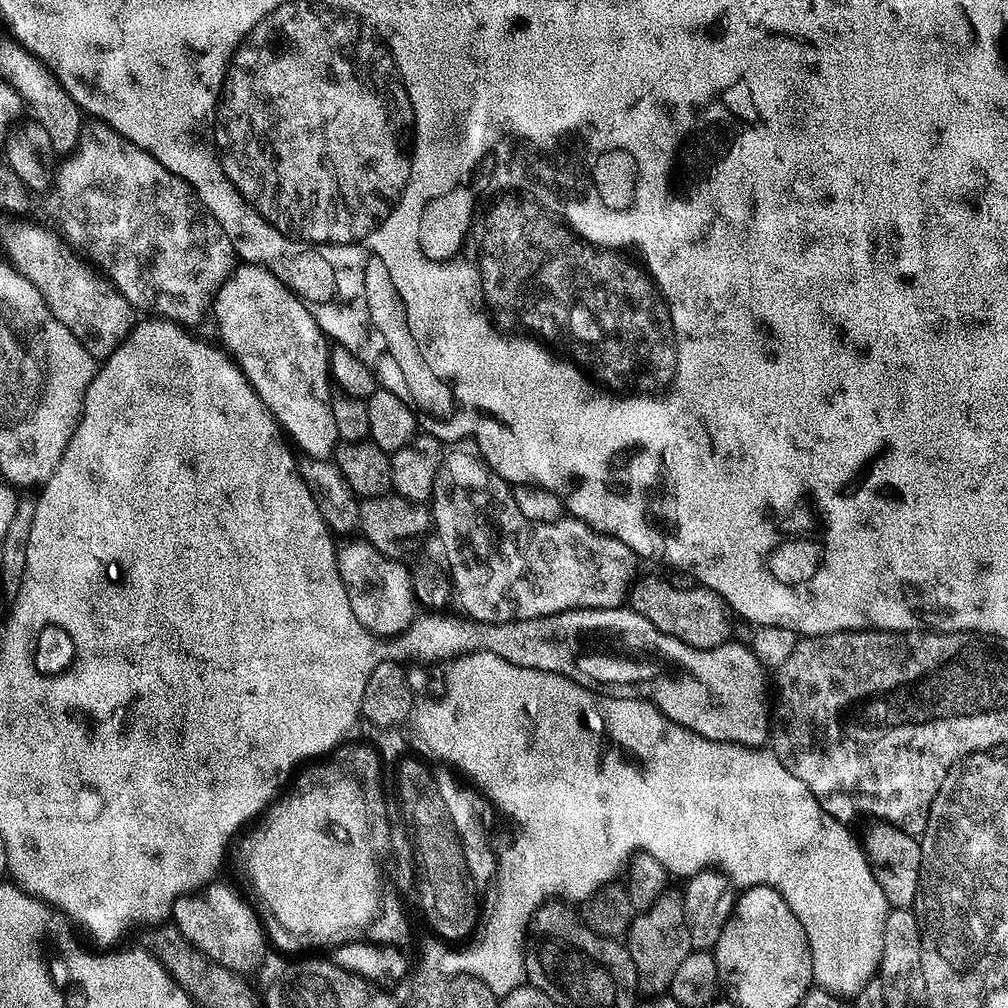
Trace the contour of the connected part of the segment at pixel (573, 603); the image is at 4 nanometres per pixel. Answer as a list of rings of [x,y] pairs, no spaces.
[[[456,446],[456,448],[451,452],[451,450],[445,451],[442,462],[440,463],[440,469],[438,470],[438,478],[434,482],[434,490],[432,491],[432,499],[430,501],[430,520],[434,525],[434,536],[440,539],[440,544],[444,547],[444,552],[448,555],[448,560],[446,559],[446,568],[450,573],[451,587],[454,589],[454,596],[457,600],[460,599],[460,604],[464,609],[462,609],[463,615],[465,617],[472,617],[474,620],[481,620],[484,623],[502,623],[502,622],[514,622],[515,620],[525,620],[526,618],[542,618],[543,616],[549,616],[550,614],[558,614],[559,612],[565,612],[566,610],[574,610],[575,608],[619,608],[628,599],[628,593],[637,579],[638,571],[636,572],[636,563],[638,563],[638,557],[635,552],[630,550],[630,546],[626,546],[622,542],[618,542],[613,536],[604,536],[601,532],[595,532],[590,525],[584,524],[575,518],[561,518],[554,521],[553,524],[543,524],[542,522],[530,522],[530,518],[522,518],[522,510],[518,510],[518,506],[514,506],[514,494],[512,493],[512,488],[510,487],[507,480],[503,480],[500,475],[498,475],[494,469],[489,466],[475,451],[463,452],[463,447]]]

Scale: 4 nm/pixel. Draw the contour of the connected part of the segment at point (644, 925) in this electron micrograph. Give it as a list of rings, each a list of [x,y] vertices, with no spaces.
[[[665,894],[648,908],[637,911],[626,933],[626,947],[636,967],[637,989],[648,998],[663,997],[671,989],[678,966],[694,950],[690,930],[686,930],[683,899]]]

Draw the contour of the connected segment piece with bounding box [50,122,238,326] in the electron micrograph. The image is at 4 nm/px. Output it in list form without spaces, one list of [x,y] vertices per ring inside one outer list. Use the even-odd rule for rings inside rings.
[[[90,123],[79,129],[79,139],[61,159],[65,160],[61,164],[59,161],[50,184],[52,208],[63,239],[106,274],[133,309],[141,308],[144,314],[173,320],[181,326],[198,323],[204,315],[209,315],[216,291],[238,264],[226,230],[218,226],[185,180],[170,174],[162,162],[122,138],[110,125]]]

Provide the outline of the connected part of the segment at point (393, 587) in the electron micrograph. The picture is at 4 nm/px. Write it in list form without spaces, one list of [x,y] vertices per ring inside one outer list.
[[[363,538],[339,545],[336,565],[350,598],[350,610],[354,610],[354,618],[358,618],[358,622],[374,635],[396,636],[418,615],[409,565],[400,563],[404,562],[382,554]]]

